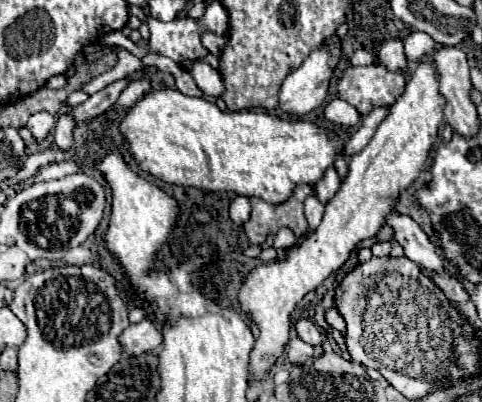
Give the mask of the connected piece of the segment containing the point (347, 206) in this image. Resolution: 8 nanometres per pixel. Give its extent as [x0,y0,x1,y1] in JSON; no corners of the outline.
[239,61,445,381]

